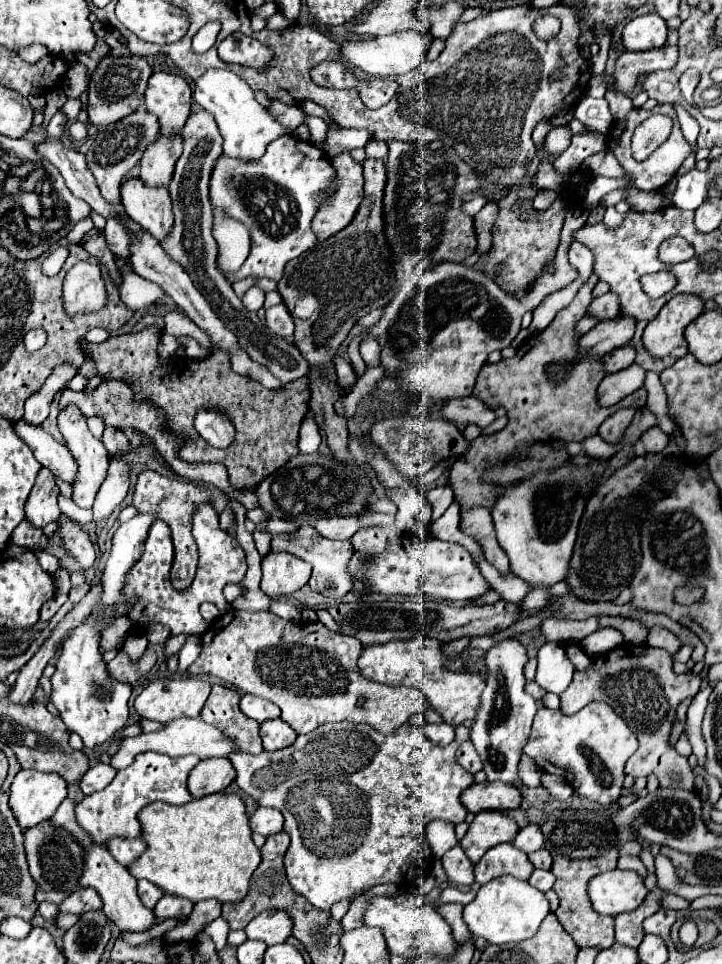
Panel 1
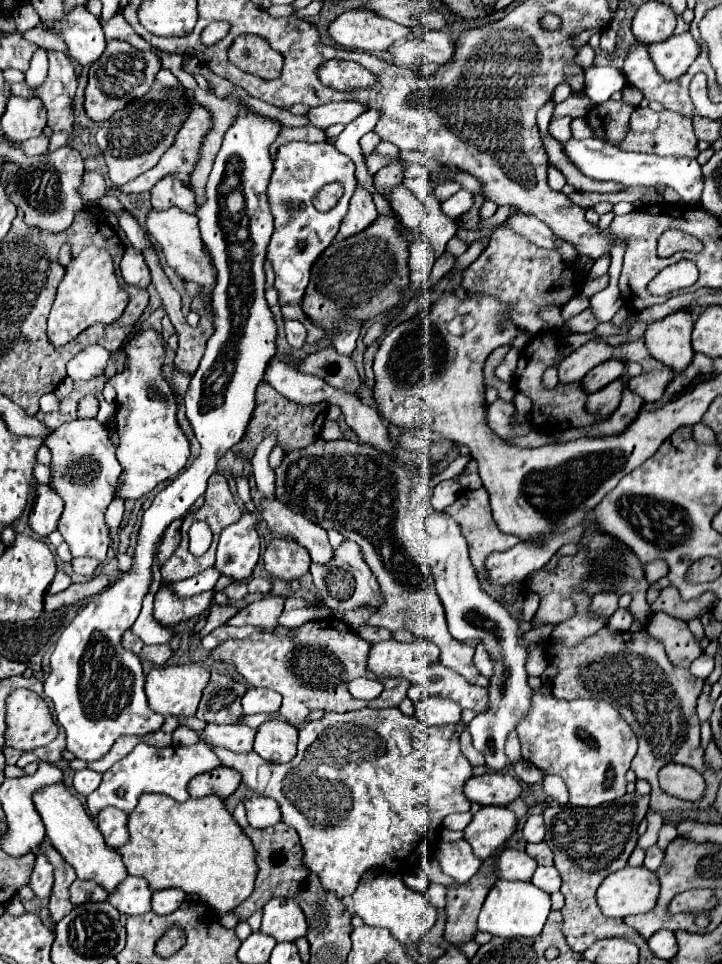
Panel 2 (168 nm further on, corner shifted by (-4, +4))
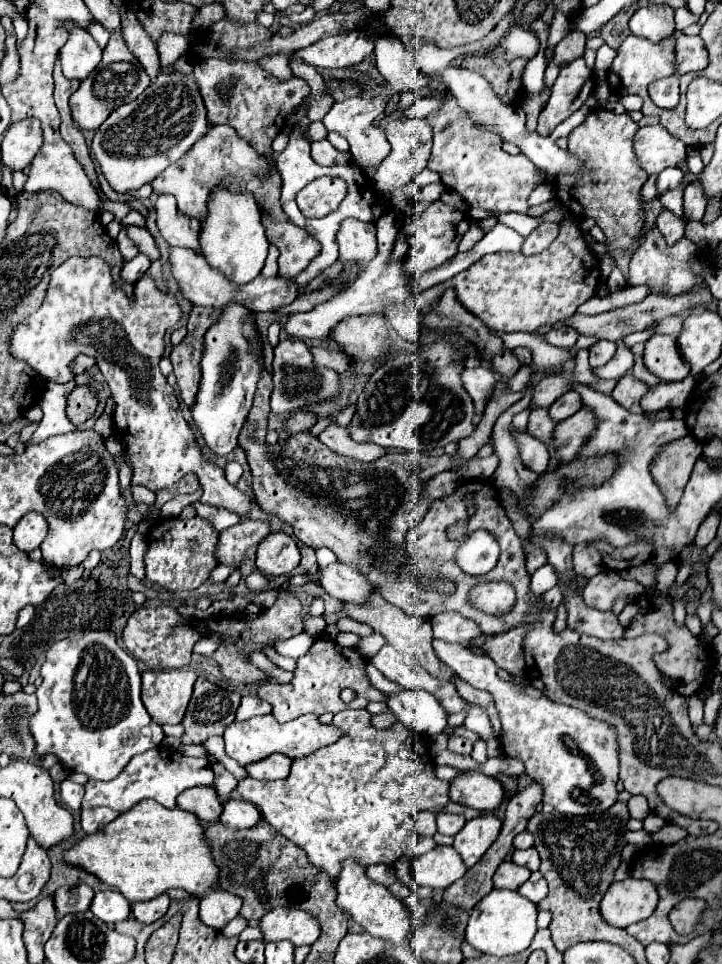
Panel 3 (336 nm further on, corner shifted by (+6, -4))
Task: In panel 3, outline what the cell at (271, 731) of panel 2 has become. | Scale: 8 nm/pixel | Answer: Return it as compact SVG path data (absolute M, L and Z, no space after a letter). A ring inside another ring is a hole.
M272 754L266 760L260 760L256 764L248 764L246 772L252 778L258 780L282 780L286 774L290 774L292 760L282 754Z

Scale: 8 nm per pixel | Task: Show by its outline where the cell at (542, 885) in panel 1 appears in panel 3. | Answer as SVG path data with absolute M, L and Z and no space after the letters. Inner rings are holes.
M534 872L520 888L518 892L528 898L530 902L538 904L546 894L548 894L548 886L546 886L546 880L542 880L542 874L540 872Z

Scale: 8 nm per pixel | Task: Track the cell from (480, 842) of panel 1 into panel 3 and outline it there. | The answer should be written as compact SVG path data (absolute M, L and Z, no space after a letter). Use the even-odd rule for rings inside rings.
M482 814L468 820L466 826L454 836L454 848L468 868L472 868L492 846L500 834L500 826L502 822L494 814Z

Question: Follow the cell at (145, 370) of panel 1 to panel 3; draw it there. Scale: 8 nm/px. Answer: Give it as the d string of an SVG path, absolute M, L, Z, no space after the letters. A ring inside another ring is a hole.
M296 412L290 420L288 420L288 430L292 434L296 432L302 432L302 430L310 430L314 426L316 418L310 414L310 412Z

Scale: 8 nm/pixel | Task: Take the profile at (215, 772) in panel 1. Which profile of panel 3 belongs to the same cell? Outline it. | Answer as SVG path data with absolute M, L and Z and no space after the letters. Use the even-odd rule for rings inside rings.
M212 786L190 788L182 792L176 802L178 802L178 808L196 814L196 818L204 822L216 822L222 812L222 802L218 800L218 794Z

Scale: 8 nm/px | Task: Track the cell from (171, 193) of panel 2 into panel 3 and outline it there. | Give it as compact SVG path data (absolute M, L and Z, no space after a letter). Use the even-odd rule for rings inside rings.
M162 194L156 200L156 214L158 214L158 228L164 240L172 246L190 248L198 254L200 252L200 222L188 216L178 214L176 200L170 194Z

